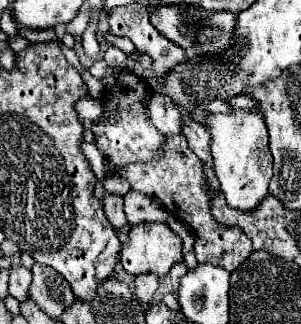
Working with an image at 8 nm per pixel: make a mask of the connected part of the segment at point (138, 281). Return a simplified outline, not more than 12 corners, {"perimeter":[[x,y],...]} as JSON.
{"perimeter":[[139,274],[135,294],[147,304],[159,288],[157,274]]}

